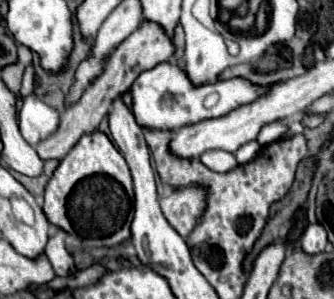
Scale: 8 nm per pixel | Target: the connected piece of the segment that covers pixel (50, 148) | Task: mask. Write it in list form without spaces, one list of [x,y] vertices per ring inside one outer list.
[[[140,22],[138,30],[132,32],[132,34],[114,50],[114,54],[108,58],[108,64],[106,64],[104,74],[84,92],[84,96],[80,98],[80,102],[60,114],[60,126],[58,126],[58,130],[56,130],[54,134],[50,134],[48,138],[44,138],[44,140],[36,146],[38,156],[40,156],[42,160],[50,160],[50,158],[62,160],[62,158],[74,148],[74,144],[76,144],[84,134],[90,134],[90,132],[94,132],[94,130],[98,128],[100,120],[110,112],[110,102],[114,102],[114,98],[122,96],[122,94],[134,84],[134,80],[138,78],[138,74],[142,74],[144,70],[154,68],[154,66],[160,64],[160,62],[172,60],[172,54],[174,54],[174,44],[172,44],[172,40],[164,34],[164,30],[162,30],[158,24]]]

